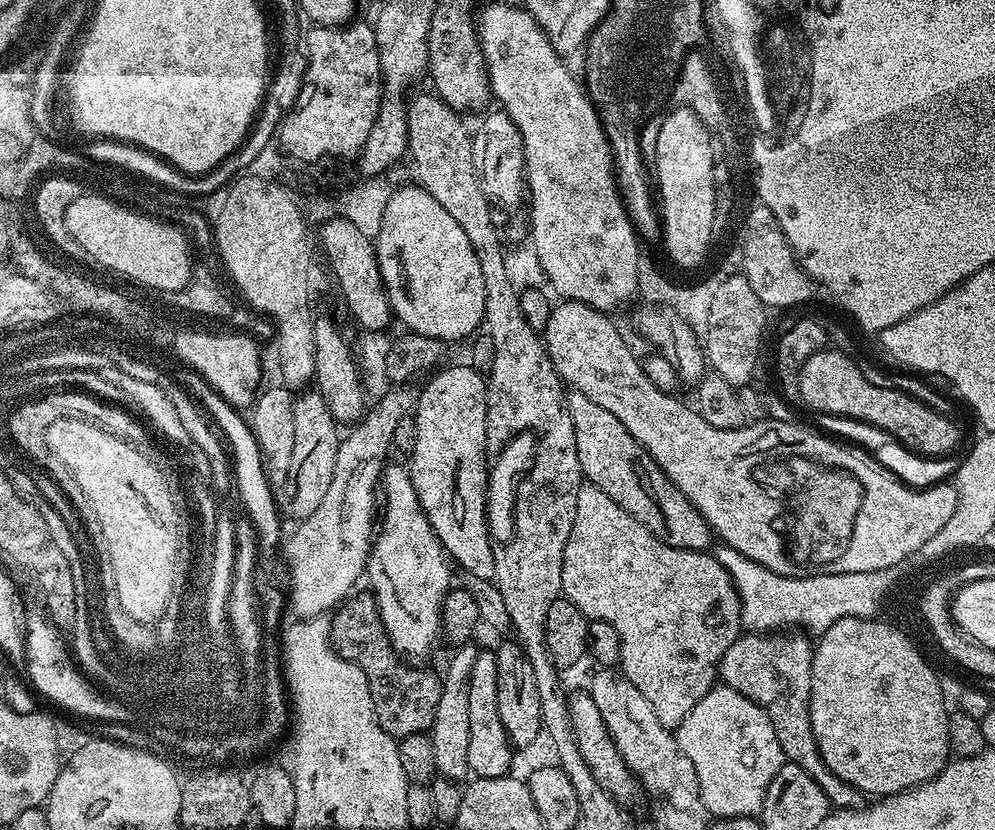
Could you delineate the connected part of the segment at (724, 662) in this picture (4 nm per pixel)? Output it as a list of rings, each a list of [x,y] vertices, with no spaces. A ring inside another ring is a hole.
[[[792,630],[787,634],[742,634],[720,660],[718,676],[727,687],[742,693],[764,709],[778,734],[785,761],[802,766],[802,770],[806,770],[806,774],[810,774],[814,782],[822,786],[822,794],[826,794],[833,809],[861,809],[866,804],[865,793],[842,782],[838,774],[828,769],[814,738],[814,726],[810,726],[808,711],[813,651],[813,641],[800,630]]]

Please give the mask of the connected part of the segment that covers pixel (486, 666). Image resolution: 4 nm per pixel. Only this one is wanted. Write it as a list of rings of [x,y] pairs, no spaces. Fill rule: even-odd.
[[[481,650],[474,661],[474,670],[470,674],[470,762],[469,769],[477,777],[507,776],[512,764],[514,745],[508,739],[502,726],[502,717],[498,715],[498,662],[492,650]]]

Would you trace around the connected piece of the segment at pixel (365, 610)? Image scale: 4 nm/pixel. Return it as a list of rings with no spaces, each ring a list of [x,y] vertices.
[[[363,591],[349,595],[331,613],[332,646],[366,674],[376,716],[390,735],[399,738],[415,732],[428,732],[434,722],[434,710],[438,710],[441,677],[424,668],[415,668],[412,665],[415,663],[402,658],[384,629],[376,599],[371,591]]]

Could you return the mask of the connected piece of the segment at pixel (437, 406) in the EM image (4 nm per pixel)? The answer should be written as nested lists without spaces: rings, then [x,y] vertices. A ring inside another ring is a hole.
[[[464,362],[454,365],[453,368],[443,368],[435,373],[437,376],[428,385],[420,388],[420,397],[416,400],[414,415],[418,426],[418,442],[414,442],[414,450],[410,453],[414,490],[434,534],[442,542],[449,557],[459,567],[461,564],[474,579],[492,582],[496,578],[497,549],[489,535],[488,525],[490,459],[486,446],[486,380],[475,368]]]

